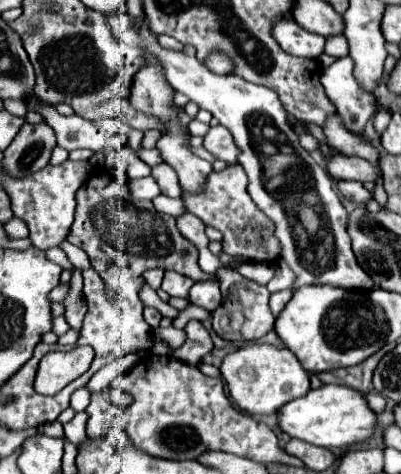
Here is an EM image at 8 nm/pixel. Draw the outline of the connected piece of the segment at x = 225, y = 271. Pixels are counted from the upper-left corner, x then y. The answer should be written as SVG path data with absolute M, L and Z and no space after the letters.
M221 267L217 271L221 281L221 293L223 303L211 313L213 315L213 329L215 333L225 341L257 341L263 335L267 335L273 329L273 313L269 309L269 291L267 287L245 279L237 271L231 271L229 267Z

